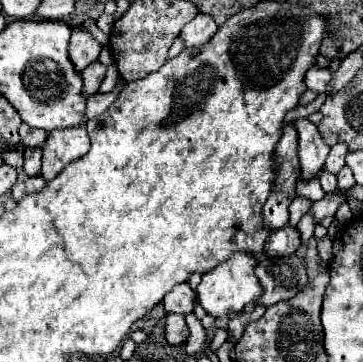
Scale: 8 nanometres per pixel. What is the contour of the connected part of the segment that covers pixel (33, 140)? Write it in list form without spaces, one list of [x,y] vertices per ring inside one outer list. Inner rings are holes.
[[[26,124],[20,126],[20,138],[22,138],[24,146],[42,146],[48,135],[49,132],[46,130],[36,130],[36,128],[30,128]]]

